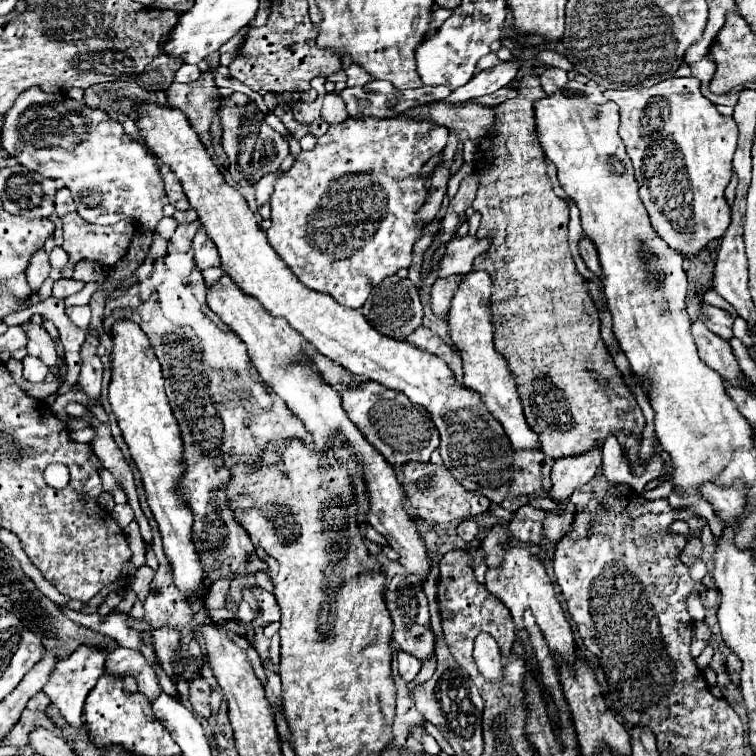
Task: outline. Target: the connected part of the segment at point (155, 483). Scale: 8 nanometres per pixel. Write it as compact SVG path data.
M118 320L112 326L112 342L114 342L112 380L110 380L110 394L108 394L110 408L118 420L124 442L130 448L130 456L140 472L148 506L158 522L164 540L164 552L174 570L174 582L182 592L190 596L190 602L202 602L200 600L202 562L192 542L192 514L176 488L184 470L182 438L180 438L178 422L164 394L164 378L162 378L160 362L146 334L132 320Z

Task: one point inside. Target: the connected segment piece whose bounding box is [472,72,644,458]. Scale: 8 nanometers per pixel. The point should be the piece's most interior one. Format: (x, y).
(545, 323)

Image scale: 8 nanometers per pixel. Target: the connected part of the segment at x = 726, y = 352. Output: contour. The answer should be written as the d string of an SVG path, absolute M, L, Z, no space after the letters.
M698 316L698 320L692 324L692 334L700 352L700 358L712 368L716 370L724 382L728 382L730 386L740 386L740 388L750 388L750 380L744 376L744 372L738 366L738 360L732 352L732 346L720 338L718 334L710 332L704 322L702 316Z

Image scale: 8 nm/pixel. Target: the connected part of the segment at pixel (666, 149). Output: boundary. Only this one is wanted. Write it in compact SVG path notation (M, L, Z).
M692 76L670 78L650 88L608 90L606 96L620 106L620 138L634 164L640 198L650 216L652 230L668 242L672 250L692 260L700 250L708 248L712 240L720 240L730 226L730 206L724 190L732 178L732 154L738 140L736 122L722 116L716 106L702 96L700 80Z

